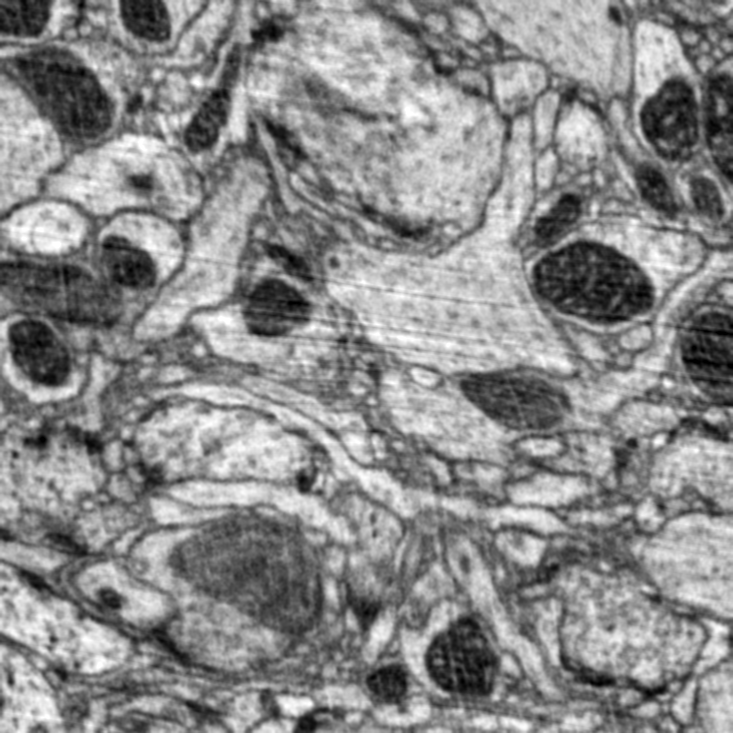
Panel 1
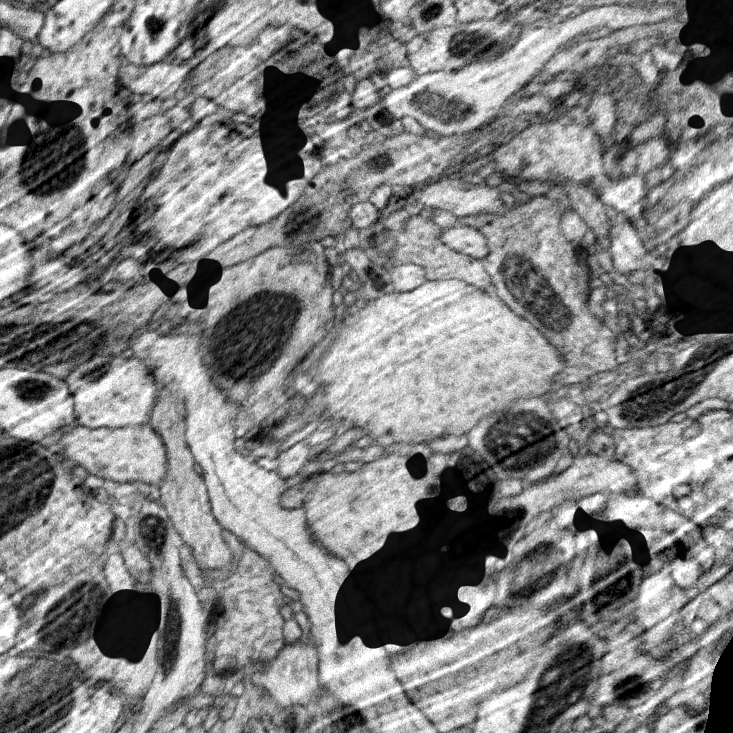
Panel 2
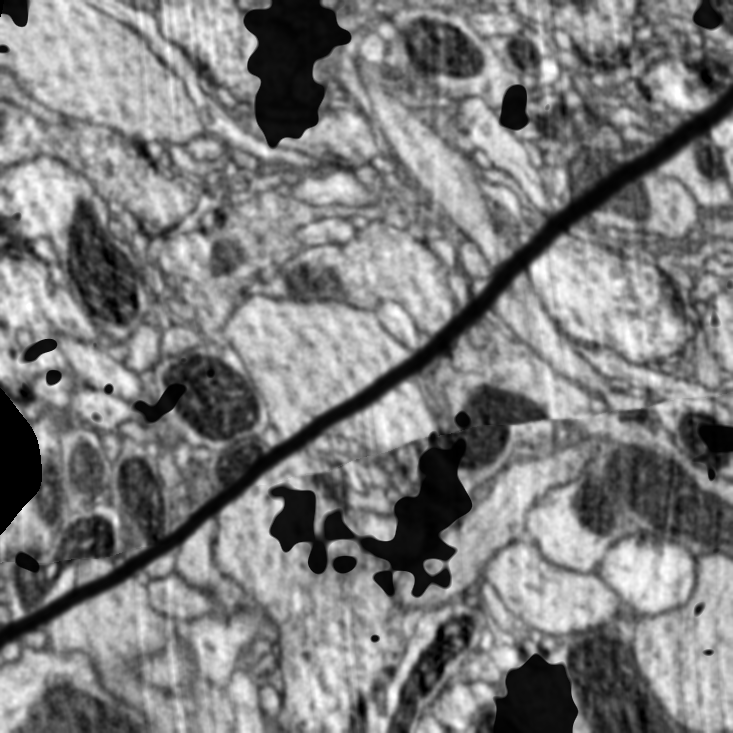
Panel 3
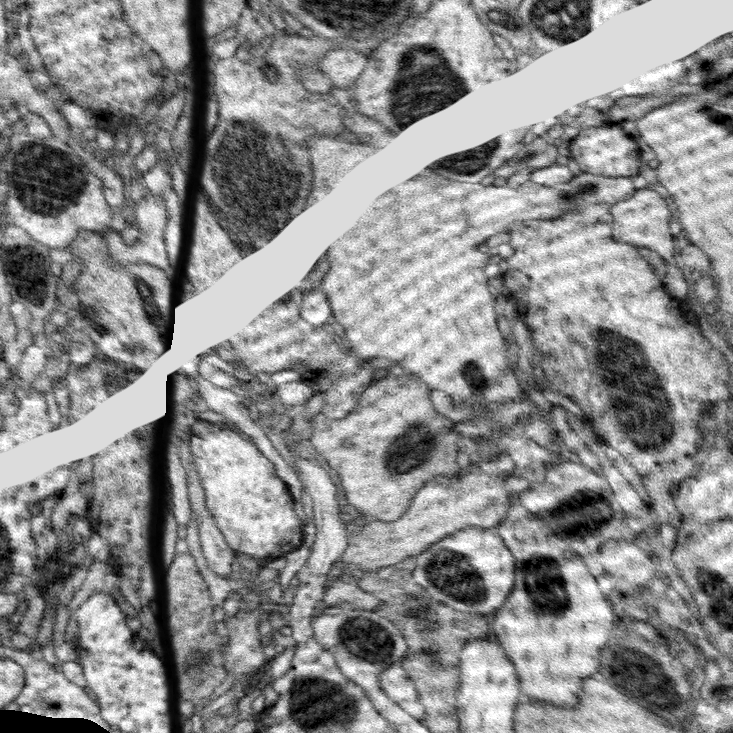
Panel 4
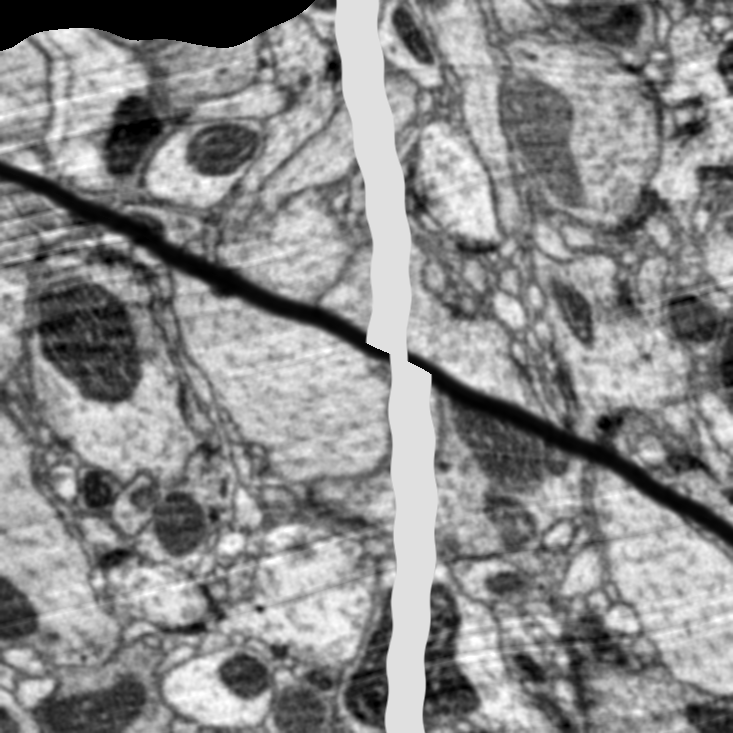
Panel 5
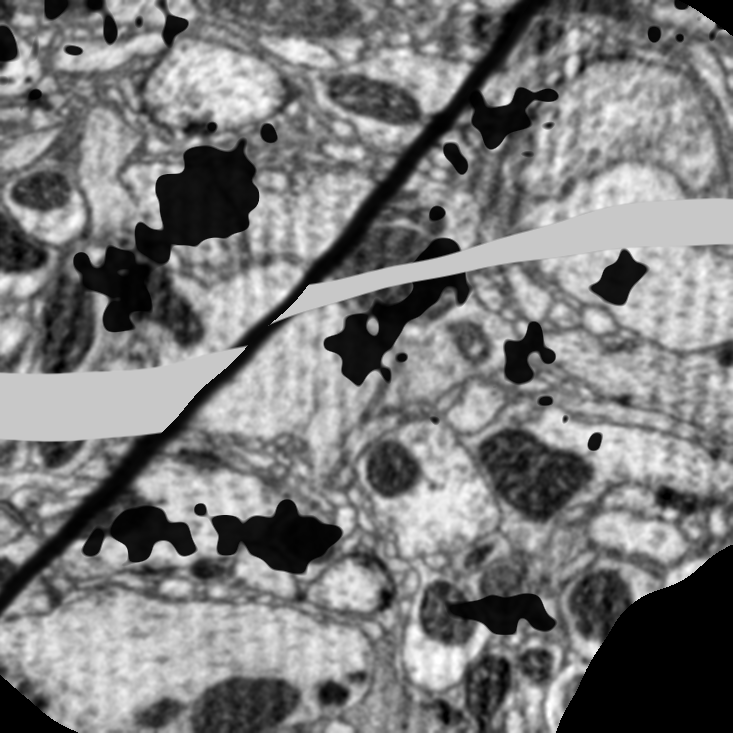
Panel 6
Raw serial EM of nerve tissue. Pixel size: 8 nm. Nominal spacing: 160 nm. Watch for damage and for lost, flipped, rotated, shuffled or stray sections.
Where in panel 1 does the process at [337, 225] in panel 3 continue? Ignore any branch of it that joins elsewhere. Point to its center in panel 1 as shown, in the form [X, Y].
[534, 447]

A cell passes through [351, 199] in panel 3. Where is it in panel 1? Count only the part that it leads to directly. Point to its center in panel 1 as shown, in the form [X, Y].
[546, 488]

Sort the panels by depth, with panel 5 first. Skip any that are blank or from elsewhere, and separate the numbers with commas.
5, 6, 4, 1, 3, 2

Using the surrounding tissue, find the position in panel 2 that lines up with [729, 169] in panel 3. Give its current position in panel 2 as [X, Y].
[173, 19]

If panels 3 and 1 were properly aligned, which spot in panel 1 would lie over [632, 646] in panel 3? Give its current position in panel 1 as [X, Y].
[65, 155]

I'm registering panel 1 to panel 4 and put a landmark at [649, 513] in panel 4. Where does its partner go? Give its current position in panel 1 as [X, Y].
[205, 78]

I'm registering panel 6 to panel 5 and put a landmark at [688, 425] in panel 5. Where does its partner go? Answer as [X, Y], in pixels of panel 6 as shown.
[522, 62]

